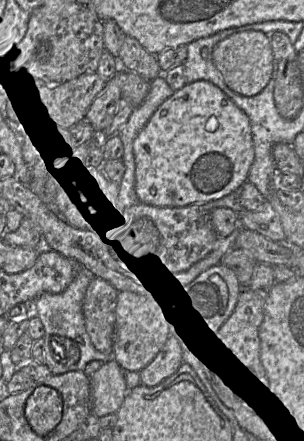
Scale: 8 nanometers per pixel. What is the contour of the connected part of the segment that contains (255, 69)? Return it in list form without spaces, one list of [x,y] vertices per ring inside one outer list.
[[[255,30],[239,32],[220,41],[213,49],[212,59],[227,86],[247,97],[259,94],[268,85],[276,63],[271,36]]]

